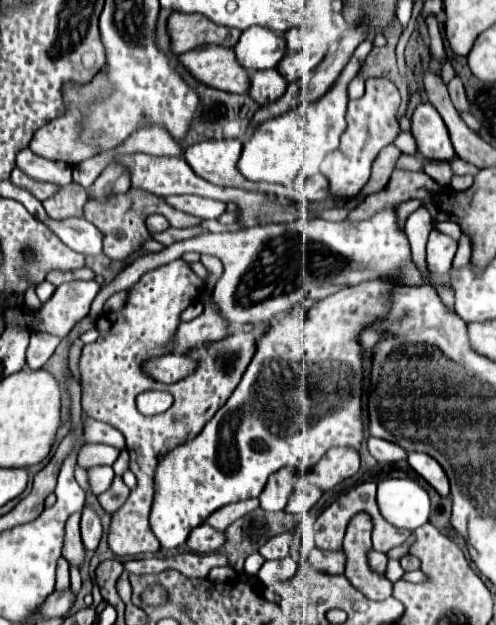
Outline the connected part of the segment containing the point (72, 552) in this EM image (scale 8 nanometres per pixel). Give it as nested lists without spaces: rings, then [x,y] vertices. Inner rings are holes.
[[[76,512],[74,516],[70,516],[70,520],[66,520],[66,528],[64,528],[64,558],[74,562],[76,566],[80,566],[84,562],[84,546],[80,540],[80,514]]]

